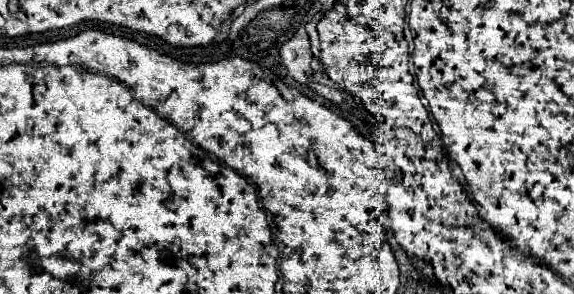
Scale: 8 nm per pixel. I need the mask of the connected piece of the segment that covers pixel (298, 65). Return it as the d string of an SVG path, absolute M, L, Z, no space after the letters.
M299 24L295 36L279 48L279 56L288 74L291 74L297 82L305 84L305 64L309 64L309 60L313 58L305 24Z

